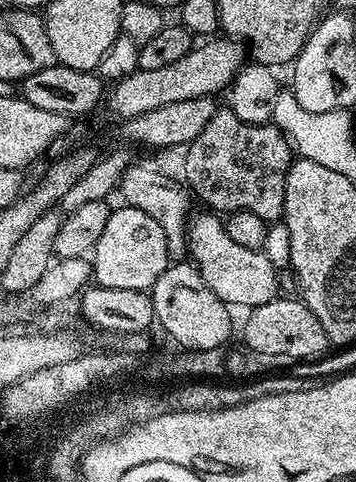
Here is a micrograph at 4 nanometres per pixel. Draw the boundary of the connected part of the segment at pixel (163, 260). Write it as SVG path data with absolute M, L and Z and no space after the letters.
M127 204L121 208L111 212L104 235L100 235L94 248L92 281L100 287L120 287L120 291L148 291L172 261L166 236L152 215L144 215L144 211Z

